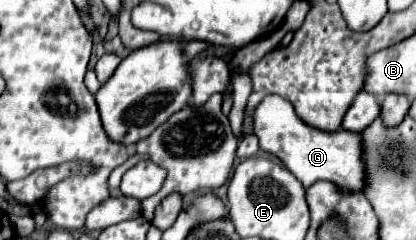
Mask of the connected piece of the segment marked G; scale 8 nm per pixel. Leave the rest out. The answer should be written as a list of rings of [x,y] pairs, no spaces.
[[[268,95],[256,107],[254,113],[254,131],[260,139],[260,149],[276,155],[286,169],[300,179],[304,187],[310,187],[316,181],[332,181],[344,189],[364,191],[366,187],[366,169],[362,163],[362,135],[346,133],[338,129],[334,133],[318,131],[314,127],[306,127],[294,113],[290,101],[282,99],[280,95]]]

